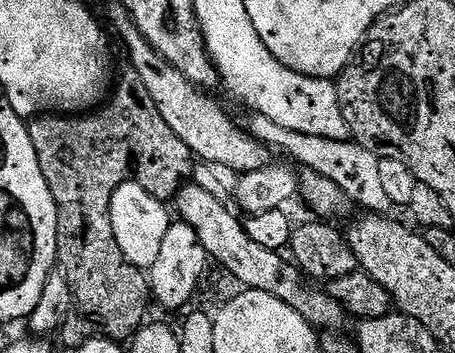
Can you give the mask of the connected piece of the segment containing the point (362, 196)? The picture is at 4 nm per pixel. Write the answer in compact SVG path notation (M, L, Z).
M253 114L250 118L249 123L246 123L247 130L260 143L277 152L285 151L293 159L291 162L301 163L299 166L305 171L322 173L322 177L334 181L334 185L338 185L338 189L342 189L342 193L346 193L348 200L355 206L357 203L358 206L365 207L365 212L385 217L393 214L394 204L385 193L379 177L378 165L381 159L370 153L370 149L362 149L362 145L351 138L346 141L330 141L330 137L310 137L310 133L294 133L283 125L274 125L274 121L268 117Z

